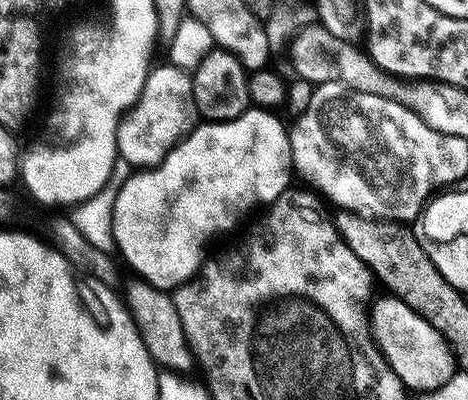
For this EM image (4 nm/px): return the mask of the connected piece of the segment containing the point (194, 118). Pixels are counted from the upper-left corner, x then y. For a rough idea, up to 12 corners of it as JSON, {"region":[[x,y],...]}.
{"region":[[148,71],[118,155],[158,166],[199,119],[190,75]]}

